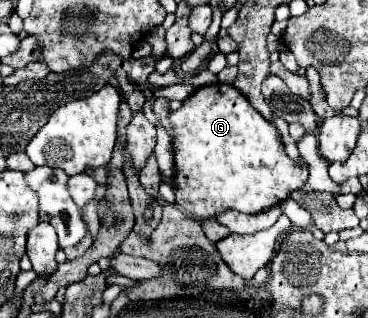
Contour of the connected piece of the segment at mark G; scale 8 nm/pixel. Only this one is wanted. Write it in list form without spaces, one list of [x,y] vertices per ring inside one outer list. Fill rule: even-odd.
[[[211,84],[211,86],[201,86],[197,88],[185,102],[179,110],[173,110],[171,112],[171,122],[175,124],[175,138],[173,138],[173,152],[175,152],[175,198],[177,202],[189,212],[193,214],[197,220],[207,220],[207,218],[213,218],[215,212],[219,210],[225,210],[225,208],[233,208],[233,210],[239,210],[239,212],[245,212],[245,214],[257,214],[261,210],[267,210],[279,202],[283,202],[287,198],[287,194],[295,188],[301,188],[307,180],[307,166],[299,166],[295,164],[293,160],[287,158],[285,154],[285,148],[283,148],[283,142],[281,142],[281,136],[277,132],[277,128],[273,124],[269,124],[259,112],[255,112],[255,108],[251,108],[249,100],[233,86],[229,84]]]

